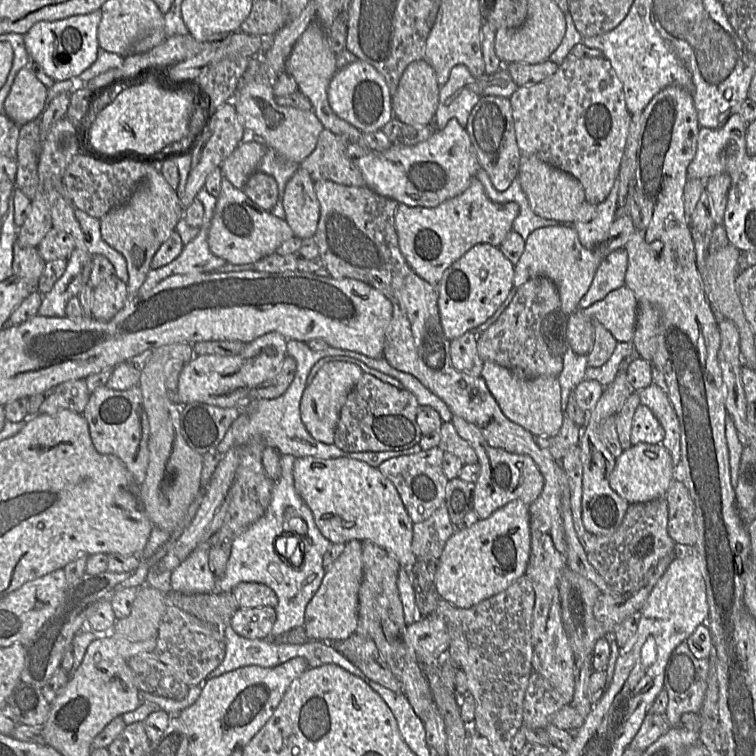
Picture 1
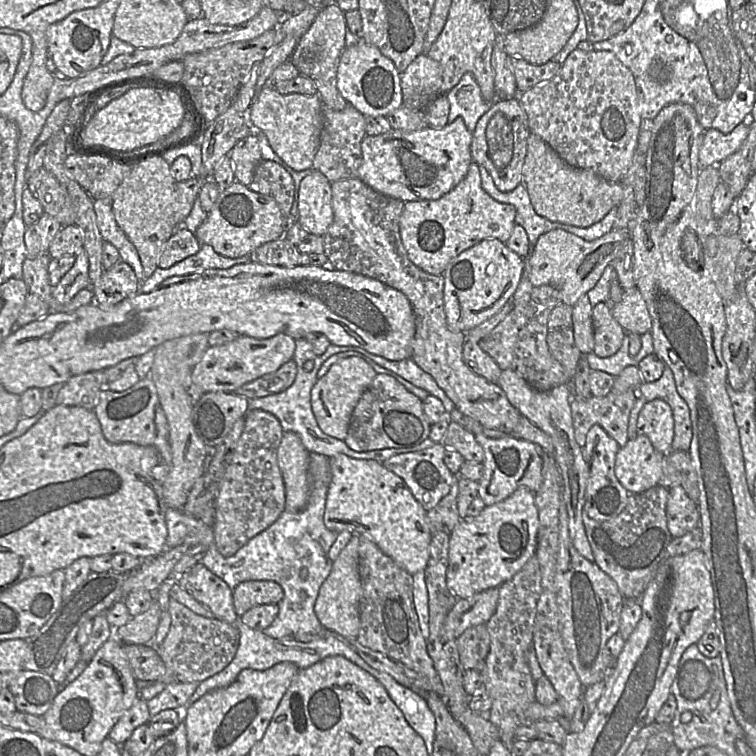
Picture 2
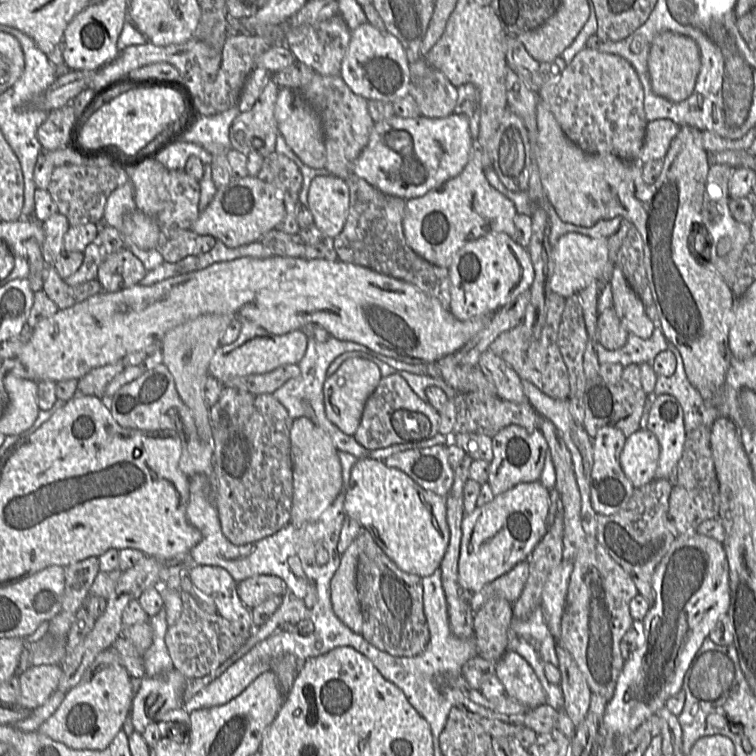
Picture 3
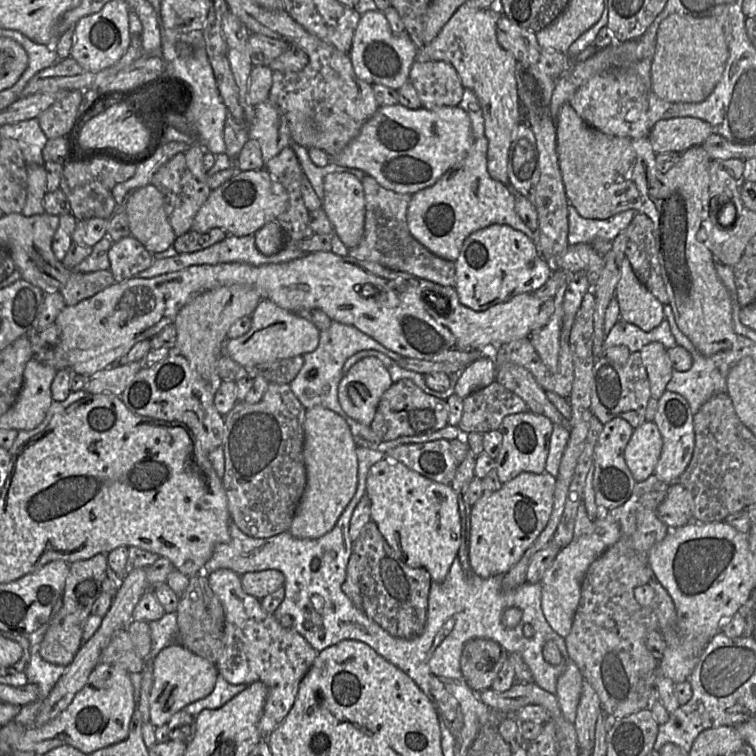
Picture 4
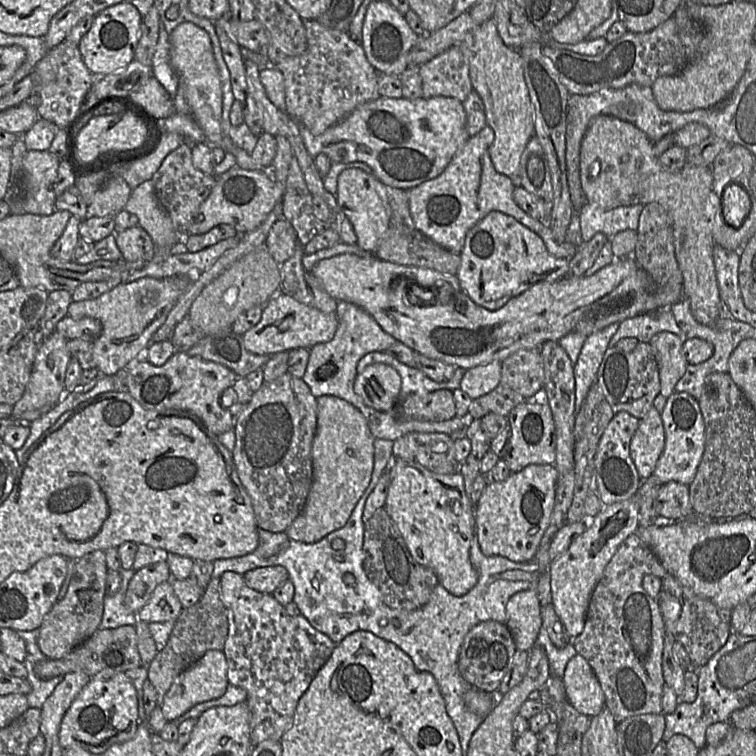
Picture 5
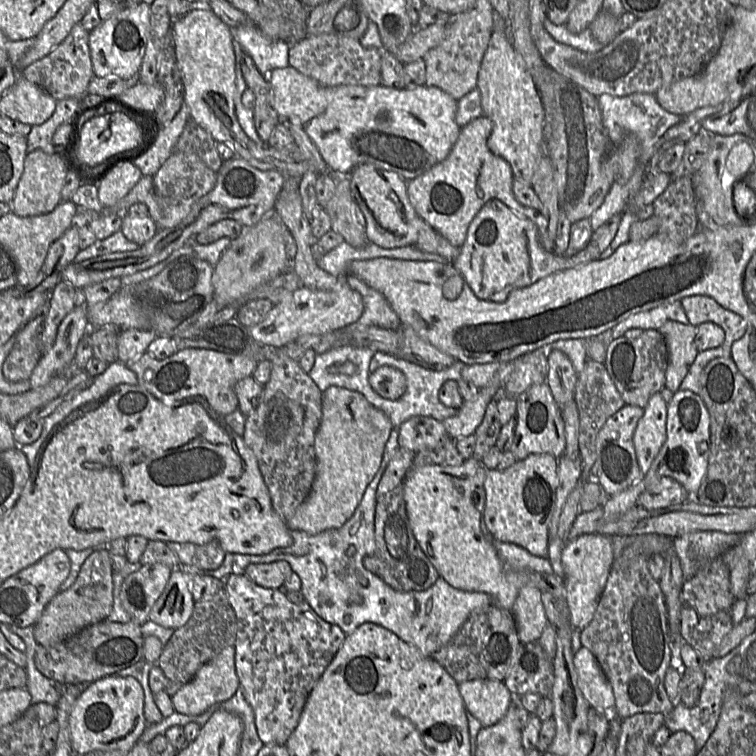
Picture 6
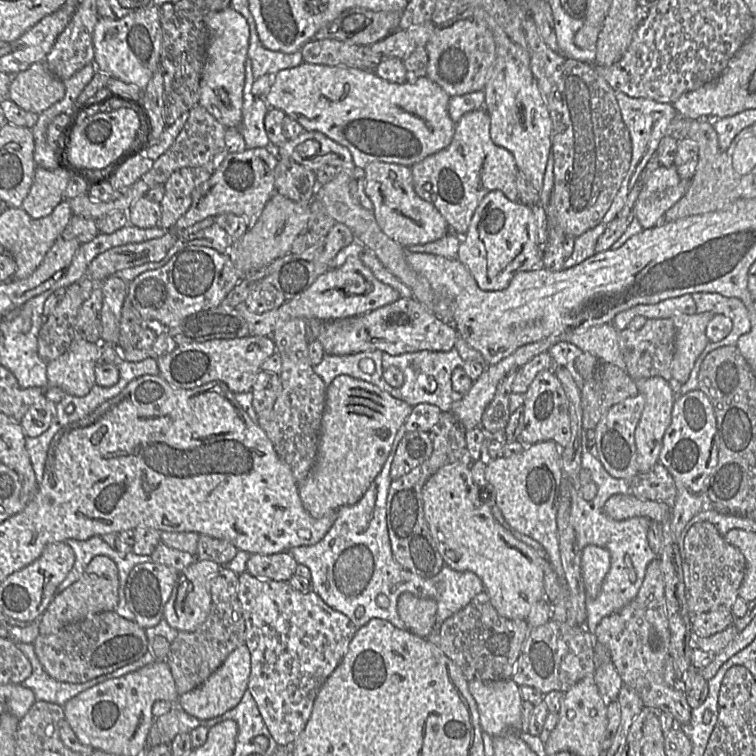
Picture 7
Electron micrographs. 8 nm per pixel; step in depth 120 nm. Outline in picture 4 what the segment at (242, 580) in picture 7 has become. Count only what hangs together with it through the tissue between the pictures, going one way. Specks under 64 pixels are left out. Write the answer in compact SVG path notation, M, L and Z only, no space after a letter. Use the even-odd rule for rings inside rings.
M221 568L208 573L207 580L222 603L225 615L223 649L216 663L218 672L232 685L262 682L268 687L258 723L262 738L266 739L293 707L300 683L313 665L318 652L292 627L282 627L273 614L268 614L262 608L259 599L247 594L241 584L241 575Z

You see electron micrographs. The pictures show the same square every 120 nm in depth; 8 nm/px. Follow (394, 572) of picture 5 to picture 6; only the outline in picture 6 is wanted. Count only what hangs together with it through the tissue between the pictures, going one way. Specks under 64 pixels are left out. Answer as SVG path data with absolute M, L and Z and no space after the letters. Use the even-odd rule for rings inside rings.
M403 483L383 498L377 499L375 542L377 551L365 557L364 566L395 591L425 591L440 577L413 534L404 499Z

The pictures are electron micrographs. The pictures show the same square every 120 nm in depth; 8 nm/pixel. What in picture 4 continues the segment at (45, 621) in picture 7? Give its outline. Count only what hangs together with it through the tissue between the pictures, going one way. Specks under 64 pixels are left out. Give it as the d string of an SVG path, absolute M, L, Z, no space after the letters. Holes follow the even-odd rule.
M97 554L87 560L69 565L69 574L63 592L62 608L50 619L40 645L40 656L45 661L69 666L82 645L84 625L91 615L92 606L101 593L101 583L107 568L107 555Z

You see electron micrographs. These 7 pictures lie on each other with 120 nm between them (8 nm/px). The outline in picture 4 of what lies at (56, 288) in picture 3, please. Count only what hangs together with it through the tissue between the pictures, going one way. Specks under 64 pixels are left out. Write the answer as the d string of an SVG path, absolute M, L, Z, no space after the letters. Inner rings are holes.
M110 270L89 273L73 272L59 289L66 306L72 306L87 299L115 283Z

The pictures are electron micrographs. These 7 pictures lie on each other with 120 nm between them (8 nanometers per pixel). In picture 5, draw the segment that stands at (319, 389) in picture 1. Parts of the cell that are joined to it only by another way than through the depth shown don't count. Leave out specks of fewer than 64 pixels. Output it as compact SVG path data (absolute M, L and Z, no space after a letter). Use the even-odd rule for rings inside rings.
M387 364L368 365L357 374L353 390L363 403L377 411L390 411L399 401L401 378L398 372Z

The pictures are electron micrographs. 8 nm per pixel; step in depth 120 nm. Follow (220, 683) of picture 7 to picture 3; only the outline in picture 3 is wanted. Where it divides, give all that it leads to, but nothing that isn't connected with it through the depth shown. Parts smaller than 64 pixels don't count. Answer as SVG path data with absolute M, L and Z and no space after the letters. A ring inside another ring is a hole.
M174 668L157 676L144 676L139 691L133 697L129 714L134 731L142 734L149 724L156 724L167 712L183 707L182 696L187 680Z

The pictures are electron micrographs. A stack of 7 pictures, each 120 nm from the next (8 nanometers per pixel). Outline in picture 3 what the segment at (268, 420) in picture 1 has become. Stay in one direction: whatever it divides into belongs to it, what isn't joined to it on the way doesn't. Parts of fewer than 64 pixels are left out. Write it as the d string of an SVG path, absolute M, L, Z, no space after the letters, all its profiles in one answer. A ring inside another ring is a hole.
M331 335L325 342L317 342L314 338L308 338L305 355L298 363L300 367L300 374L297 377L287 381L283 386L274 391L272 395L287 409L290 417L293 420L300 417L306 417L310 419L315 426L326 432L331 437L332 442L338 451L349 453L355 456L357 459L368 458L366 455L364 455L364 452L369 451L371 452L370 458L372 458L372 453L381 452L383 450L398 447L403 444L396 444L382 449L368 450L360 445L354 436L344 434L334 424L332 424L327 419L324 408L323 385L327 378L328 367L341 354L355 350L363 351L367 354L369 353L369 349L362 344L352 341L338 340Z

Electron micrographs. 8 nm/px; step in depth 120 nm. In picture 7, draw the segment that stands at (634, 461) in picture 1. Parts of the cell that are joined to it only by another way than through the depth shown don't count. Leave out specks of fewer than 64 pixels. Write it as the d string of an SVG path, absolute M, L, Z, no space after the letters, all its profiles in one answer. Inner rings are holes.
M660 376L635 381L645 404L635 429L638 473L649 471L658 462L664 434L671 422L676 395Z

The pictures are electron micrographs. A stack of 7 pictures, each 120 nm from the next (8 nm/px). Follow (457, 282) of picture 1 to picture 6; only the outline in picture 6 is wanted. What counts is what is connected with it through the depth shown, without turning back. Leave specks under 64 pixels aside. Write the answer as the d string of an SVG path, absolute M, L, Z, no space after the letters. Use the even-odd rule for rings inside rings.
M493 199L485 203L472 220L466 240L453 263L477 298L502 303L516 289L527 287L551 274L584 265L599 259L599 256L599 249L591 243L572 257L546 251L540 244L533 221Z

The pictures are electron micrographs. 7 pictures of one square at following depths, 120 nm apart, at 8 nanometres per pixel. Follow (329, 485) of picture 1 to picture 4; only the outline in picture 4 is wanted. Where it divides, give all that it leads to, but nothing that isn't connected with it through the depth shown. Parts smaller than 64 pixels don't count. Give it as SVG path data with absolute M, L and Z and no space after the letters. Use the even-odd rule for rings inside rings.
M384 458L375 463L369 469L366 479L365 491L365 495L368 496L371 500L371 520L377 524L379 531L381 532L387 543L400 556L404 563L412 568L424 568L430 573L432 581L443 582L447 577L454 560L458 557L458 552L462 543L462 525L458 497L455 491L452 489L451 485L445 485L432 481L409 469L400 462L387 460Z

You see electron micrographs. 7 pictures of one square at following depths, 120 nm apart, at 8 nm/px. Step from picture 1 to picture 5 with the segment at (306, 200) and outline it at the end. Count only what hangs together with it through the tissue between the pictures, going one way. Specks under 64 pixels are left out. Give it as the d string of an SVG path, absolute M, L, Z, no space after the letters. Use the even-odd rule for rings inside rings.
M345 169L338 176L335 197L339 210L353 226L357 237L356 245L366 252L374 252L379 240L388 228L391 215L384 184L373 174L361 169Z

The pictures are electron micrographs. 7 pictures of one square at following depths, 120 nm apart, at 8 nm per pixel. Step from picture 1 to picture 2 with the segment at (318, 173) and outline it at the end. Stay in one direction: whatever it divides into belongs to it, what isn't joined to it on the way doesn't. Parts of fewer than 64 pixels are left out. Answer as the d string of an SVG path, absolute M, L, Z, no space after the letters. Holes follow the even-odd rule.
M348 104L342 110L323 107L320 144L313 160L312 169L318 170L331 182L358 178L358 168L362 162L361 144L366 135L365 116L353 106Z

